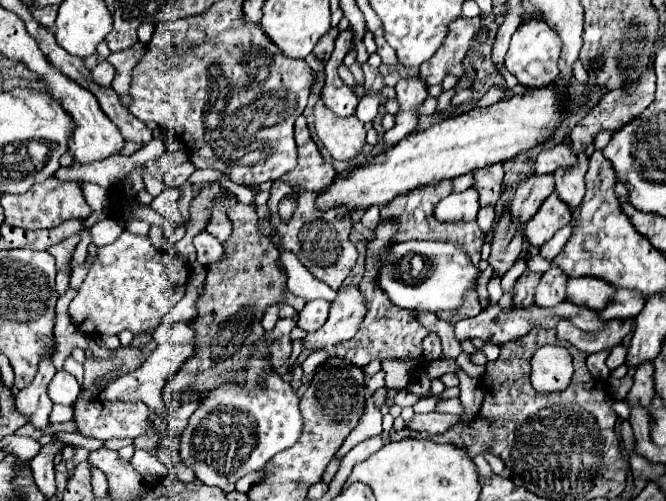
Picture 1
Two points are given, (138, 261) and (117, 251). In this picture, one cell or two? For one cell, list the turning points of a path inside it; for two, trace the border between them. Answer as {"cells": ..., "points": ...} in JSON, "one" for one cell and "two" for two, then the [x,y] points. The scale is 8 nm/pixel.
{"cells":"one","points":[[135,262]]}

